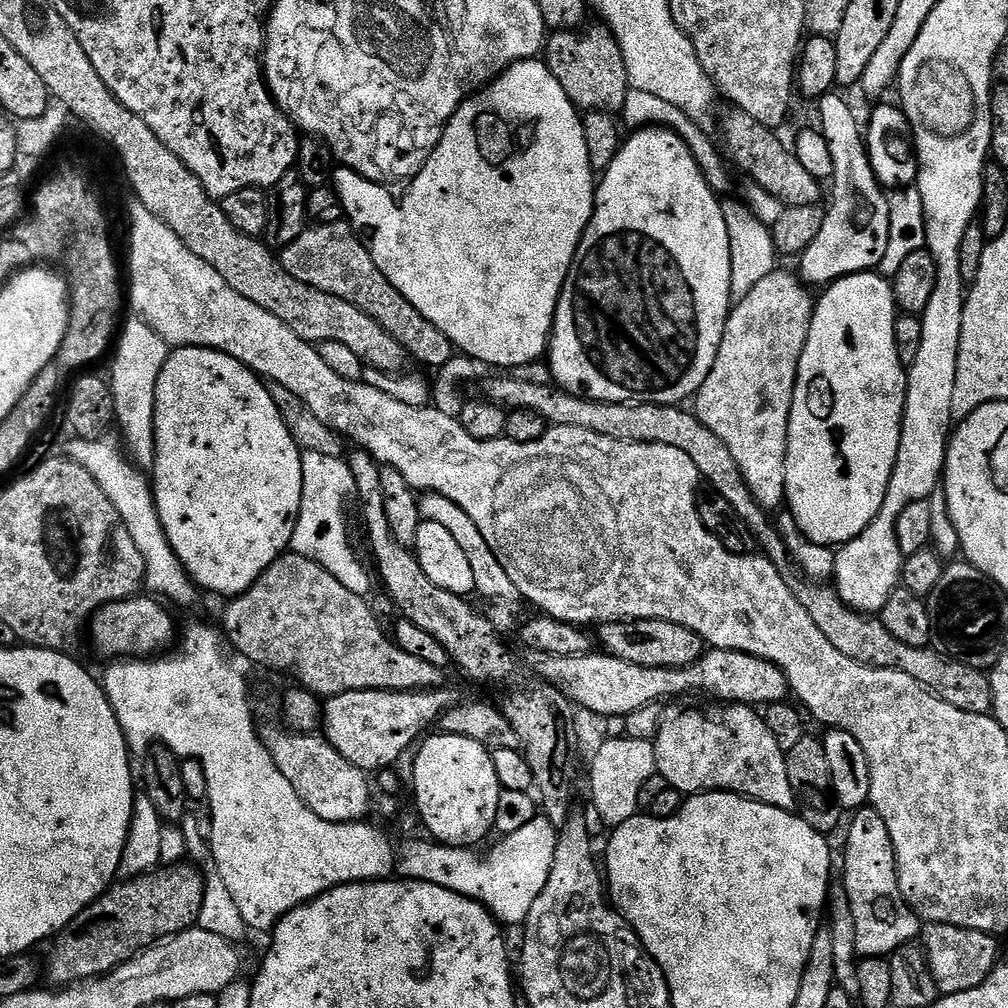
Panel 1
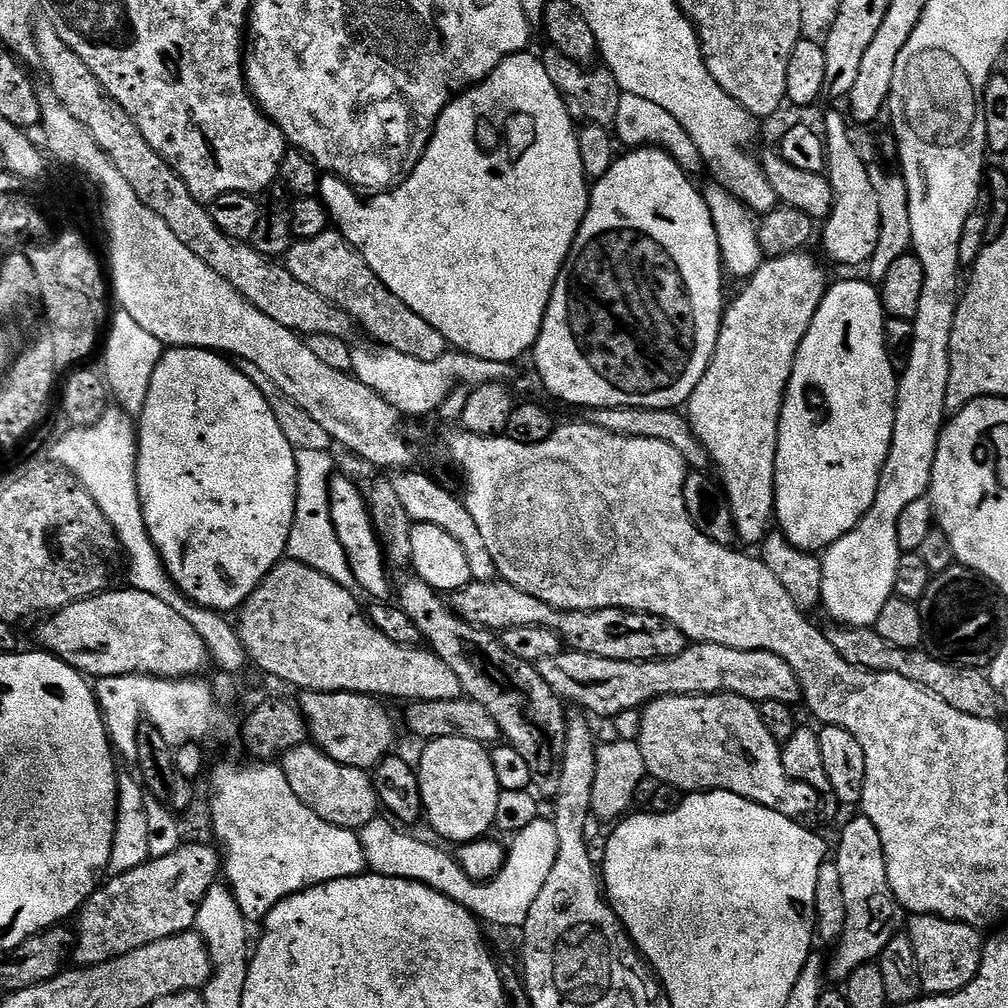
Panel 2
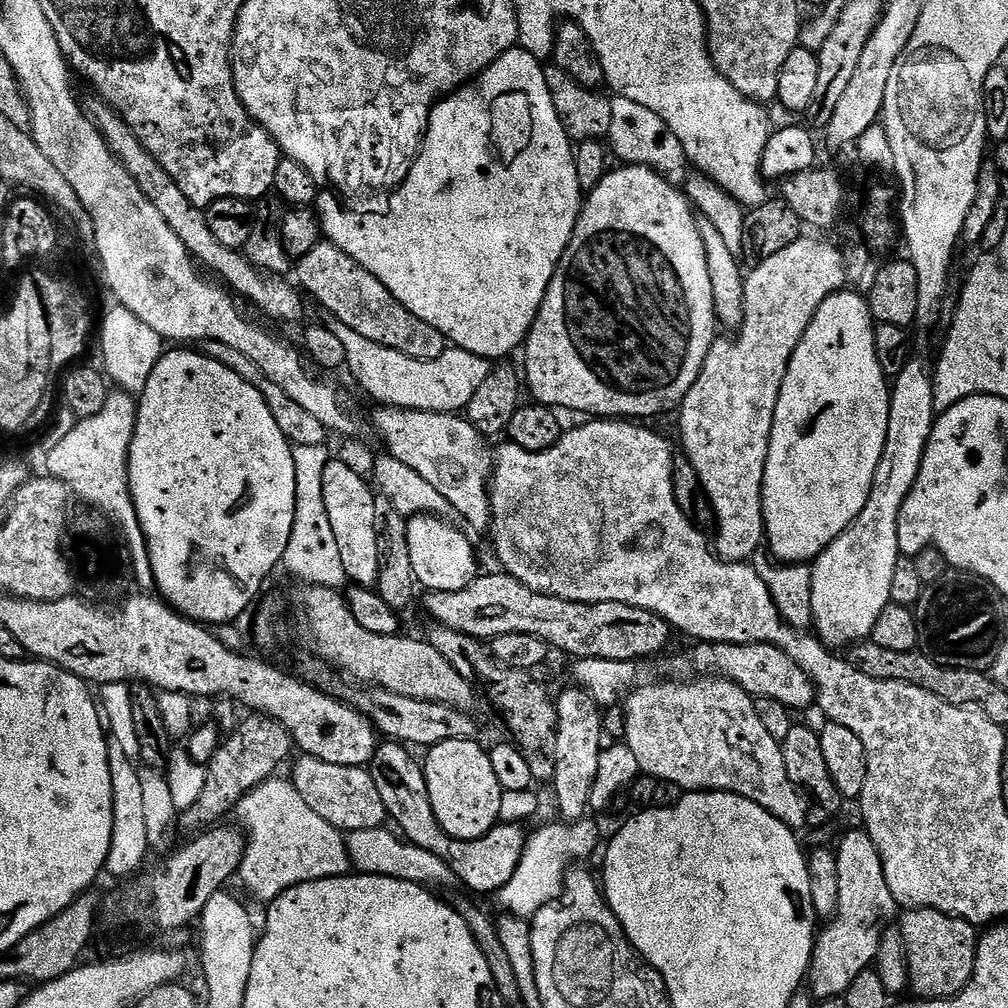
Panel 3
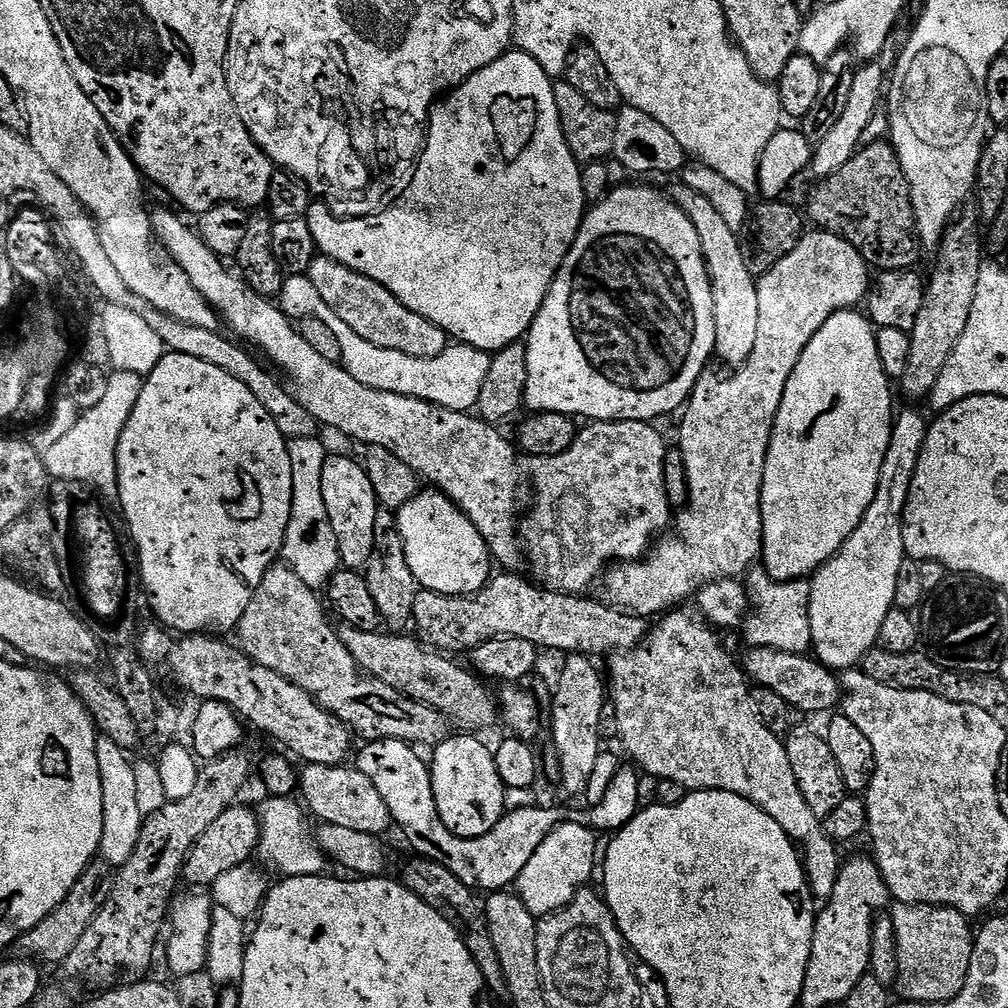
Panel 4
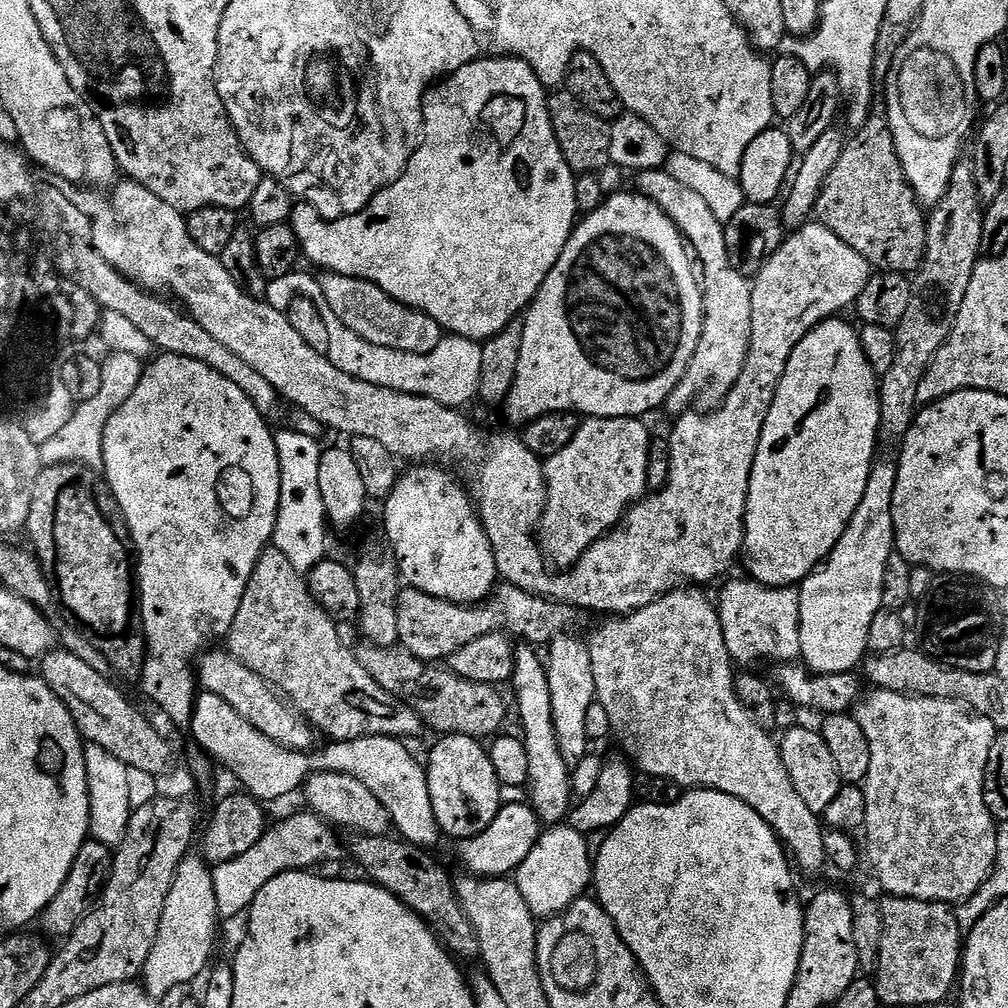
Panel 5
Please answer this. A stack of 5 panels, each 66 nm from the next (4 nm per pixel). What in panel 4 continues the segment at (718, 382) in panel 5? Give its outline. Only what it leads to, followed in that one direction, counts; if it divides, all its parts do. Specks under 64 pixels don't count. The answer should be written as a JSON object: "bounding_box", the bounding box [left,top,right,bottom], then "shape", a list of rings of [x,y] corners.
{"bounding_box":[668,184,758,366],"shape":[[[677,184],[668,192],[669,199],[677,205],[691,221],[693,227],[696,228],[702,246],[702,254],[704,255],[704,266],[708,273],[709,281],[712,285],[712,301],[714,302],[714,322],[716,323],[716,349],[715,355],[721,356],[726,363],[731,366],[739,366],[744,364],[754,348],[754,338],[758,336],[758,294],[756,286],[757,277],[750,274],[750,270],[746,266],[742,258],[740,250],[740,242],[737,233],[726,226],[724,219],[714,206],[710,205],[708,198],[702,197],[697,191],[690,190],[683,184]]]}

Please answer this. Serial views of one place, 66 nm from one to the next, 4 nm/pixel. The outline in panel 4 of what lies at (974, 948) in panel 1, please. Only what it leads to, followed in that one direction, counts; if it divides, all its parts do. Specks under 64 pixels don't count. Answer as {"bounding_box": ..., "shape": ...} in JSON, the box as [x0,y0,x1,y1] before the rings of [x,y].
{"bounding_box":[891,903,974,1006],"shape":[[[897,903],[891,909],[892,934],[896,942],[896,980],[894,983],[894,992],[904,1000],[913,1000],[916,1004],[936,1004],[943,1006],[948,1000],[953,1000],[962,990],[962,986],[968,977],[970,970],[970,958],[974,954],[974,928],[971,928],[969,917],[963,916],[956,908],[941,908],[939,904],[902,904]]]}

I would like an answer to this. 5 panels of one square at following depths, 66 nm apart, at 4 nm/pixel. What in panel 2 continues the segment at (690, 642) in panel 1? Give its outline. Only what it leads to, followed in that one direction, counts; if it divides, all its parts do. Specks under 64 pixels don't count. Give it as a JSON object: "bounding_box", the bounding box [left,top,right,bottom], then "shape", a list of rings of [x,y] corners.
{"bounding_box":[450,578,688,661],"shape":[[[497,578],[492,581],[472,580],[458,591],[451,593],[450,607],[466,622],[479,628],[503,630],[518,626],[542,626],[554,630],[571,651],[597,655],[598,658],[654,661],[674,658],[688,647],[688,637],[664,616],[651,616],[645,612],[627,612],[617,608],[593,612],[563,612],[561,608],[526,594],[512,584]]]}

